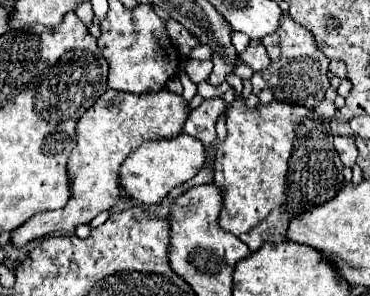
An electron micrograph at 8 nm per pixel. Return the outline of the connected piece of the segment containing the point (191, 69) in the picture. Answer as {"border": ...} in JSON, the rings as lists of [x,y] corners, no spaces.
{"border":[[[190,59],[186,65],[186,75],[190,77],[190,81],[194,81],[196,85],[200,81],[206,81],[210,75],[210,63],[208,61],[194,61]]]}

